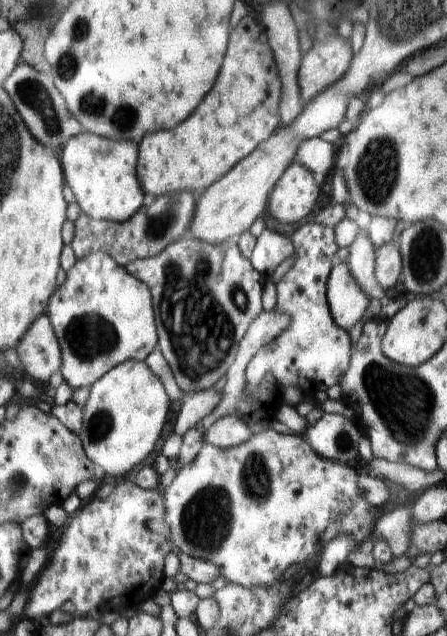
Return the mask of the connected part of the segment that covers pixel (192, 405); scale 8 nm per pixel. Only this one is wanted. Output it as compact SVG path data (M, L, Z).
M211 387L211 390L203 390L203 392L184 393L181 410L177 414L175 426L173 426L174 434L183 438L183 434L195 428L203 418L209 416L213 409L219 404L222 392L217 392Z

